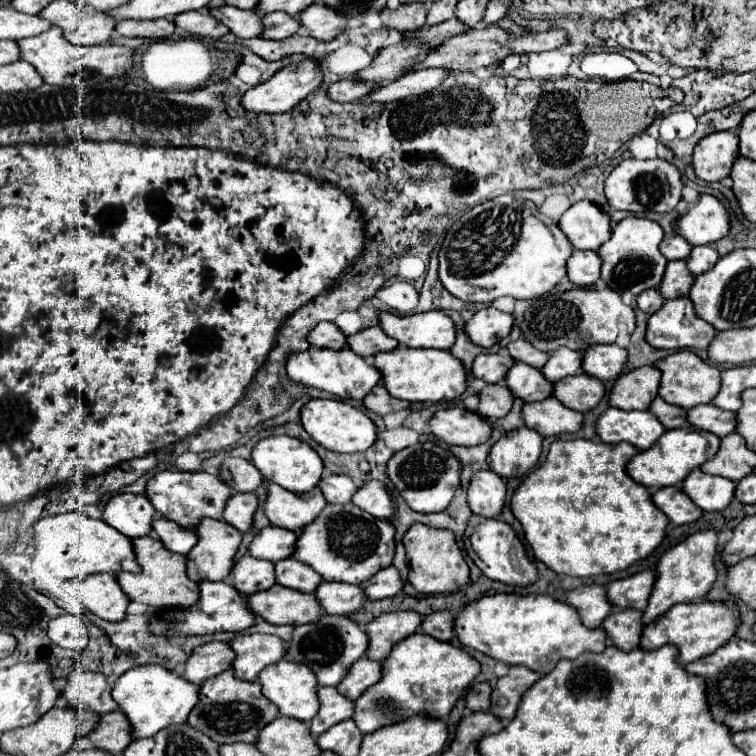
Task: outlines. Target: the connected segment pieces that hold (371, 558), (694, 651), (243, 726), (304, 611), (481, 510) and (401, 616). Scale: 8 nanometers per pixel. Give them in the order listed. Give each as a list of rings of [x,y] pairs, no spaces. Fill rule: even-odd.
[[[354,503],[326,505],[320,515],[308,523],[296,541],[294,559],[310,565],[324,581],[344,581],[362,585],[376,571],[388,567],[394,557],[394,527],[386,519],[376,519]]]
[[[698,601],[698,603],[680,603],[670,607],[664,615],[660,615],[656,621],[648,623],[642,631],[642,649],[658,649],[662,645],[676,645],[680,649],[678,661],[692,663],[704,655],[714,653],[722,643],[728,643],[738,627],[742,625],[742,617],[738,611],[738,605],[732,601]]]
[[[228,669],[204,681],[204,685],[200,687],[200,701],[190,713],[188,723],[194,729],[210,735],[210,739],[220,745],[236,741],[256,743],[262,727],[266,727],[266,723],[272,723],[274,717],[278,717],[278,707],[274,707],[274,703],[270,703],[270,699],[262,695],[260,683],[238,679],[234,675],[234,669]]]
[[[280,585],[254,593],[246,601],[256,617],[272,625],[300,627],[304,623],[314,623],[322,615],[314,595],[292,591]]]
[[[478,471],[468,485],[468,503],[472,513],[498,517],[506,501],[506,485],[494,471]]]
[[[394,611],[376,617],[372,623],[366,625],[366,633],[370,637],[366,655],[370,659],[384,661],[396,643],[418,631],[420,623],[422,615],[416,611]]]

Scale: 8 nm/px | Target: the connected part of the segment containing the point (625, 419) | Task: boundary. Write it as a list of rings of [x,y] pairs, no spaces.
[[[606,409],[596,421],[596,435],[604,443],[632,443],[638,451],[650,449],[666,429],[650,411]]]

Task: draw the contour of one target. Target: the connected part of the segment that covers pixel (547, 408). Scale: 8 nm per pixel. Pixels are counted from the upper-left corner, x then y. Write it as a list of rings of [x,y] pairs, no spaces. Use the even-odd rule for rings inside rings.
[[[556,397],[538,403],[526,403],[522,409],[524,425],[538,431],[542,437],[558,433],[574,433],[580,429],[584,415],[564,407]]]

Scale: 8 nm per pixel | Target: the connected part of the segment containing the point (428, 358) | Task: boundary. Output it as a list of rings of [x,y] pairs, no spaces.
[[[398,345],[394,351],[382,351],[374,357],[374,367],[382,373],[382,385],[396,399],[404,399],[410,403],[416,401],[452,401],[458,399],[466,389],[466,371],[464,365],[450,355],[450,351],[442,349],[408,349]]]

